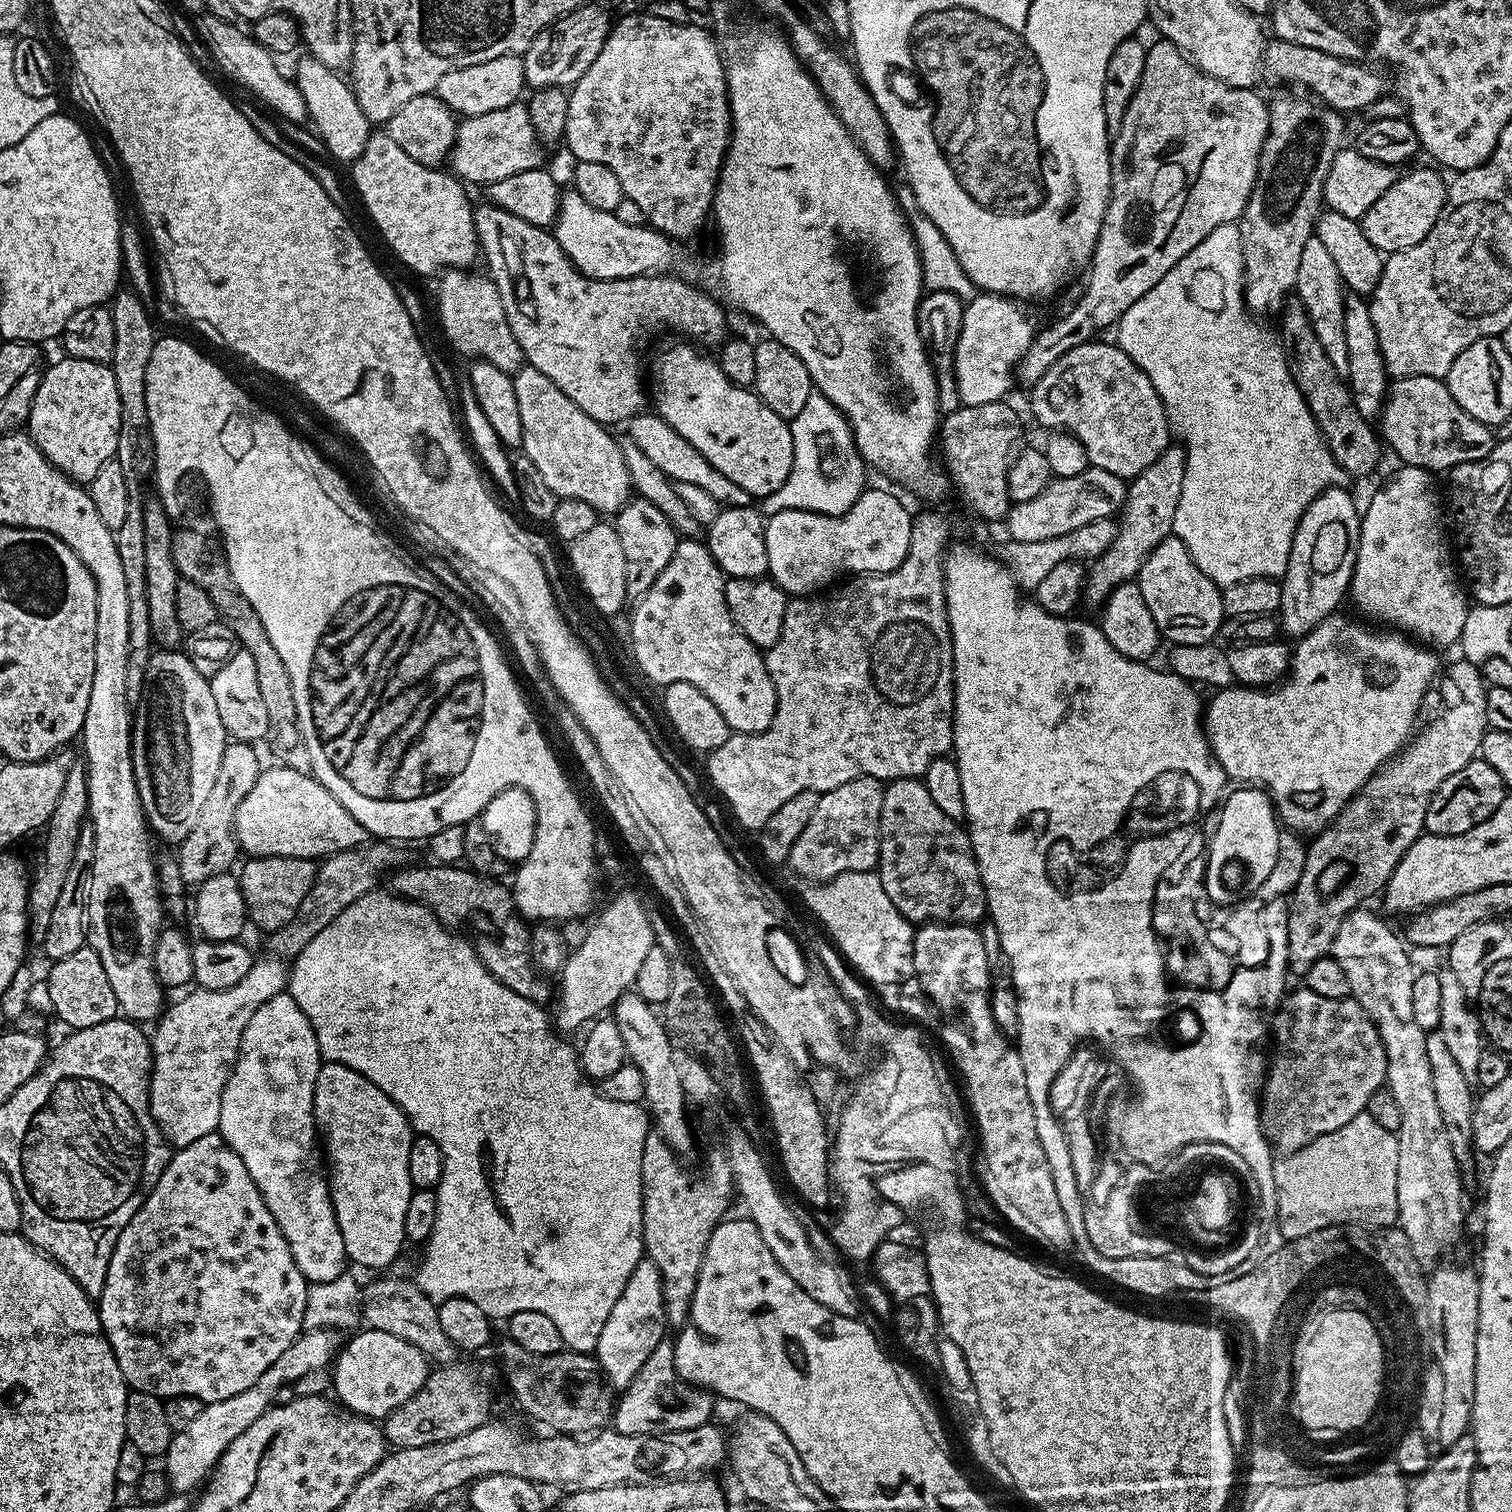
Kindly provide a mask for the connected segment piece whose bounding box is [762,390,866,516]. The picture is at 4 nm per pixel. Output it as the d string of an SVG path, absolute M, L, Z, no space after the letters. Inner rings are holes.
M813 390L806 406L790 422L794 442L794 462L786 482L774 494L763 497L763 511L771 514L782 510L810 510L827 516L840 516L865 491L866 465L852 437L848 419L828 401L823 393Z

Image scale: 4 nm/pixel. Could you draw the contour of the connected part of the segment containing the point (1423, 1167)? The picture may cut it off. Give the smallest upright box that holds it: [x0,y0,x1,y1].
[1330,906,1464,1266]

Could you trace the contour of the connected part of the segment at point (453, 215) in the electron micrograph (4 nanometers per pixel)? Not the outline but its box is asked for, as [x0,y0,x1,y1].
[350,130,478,276]

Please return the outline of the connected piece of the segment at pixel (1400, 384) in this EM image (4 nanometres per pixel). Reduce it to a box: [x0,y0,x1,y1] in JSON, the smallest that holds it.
[1378,376,1494,474]

